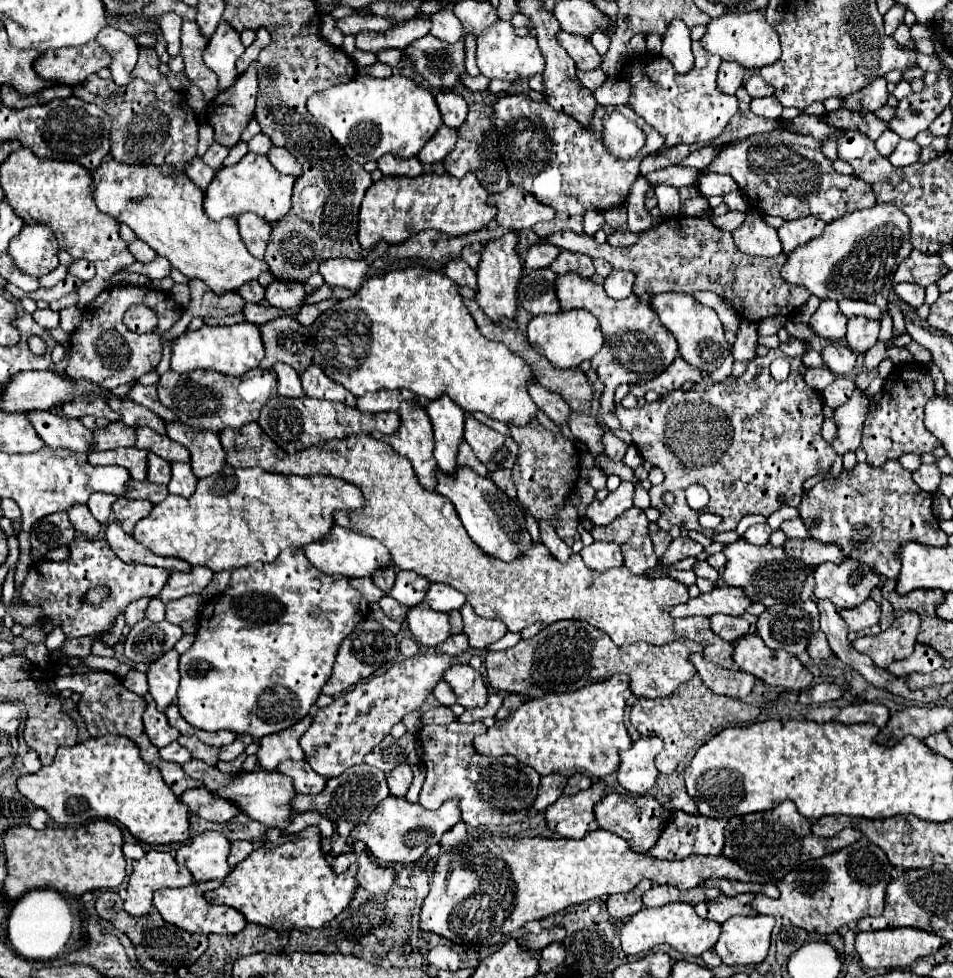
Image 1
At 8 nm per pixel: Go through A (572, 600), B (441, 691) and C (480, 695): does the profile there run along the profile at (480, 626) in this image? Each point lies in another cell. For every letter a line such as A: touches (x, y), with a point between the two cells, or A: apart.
A: touches (487, 617)
B: apart
C: apart

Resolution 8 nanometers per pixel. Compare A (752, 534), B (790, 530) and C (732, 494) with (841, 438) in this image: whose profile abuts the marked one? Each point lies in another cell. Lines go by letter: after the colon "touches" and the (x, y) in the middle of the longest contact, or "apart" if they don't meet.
A: apart
B: apart
C: touches (833, 448)

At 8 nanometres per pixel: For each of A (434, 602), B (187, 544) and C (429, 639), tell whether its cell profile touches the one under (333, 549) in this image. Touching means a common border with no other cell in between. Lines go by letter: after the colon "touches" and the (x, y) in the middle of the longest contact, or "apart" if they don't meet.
A: apart
B: touches (319, 539)
C: apart

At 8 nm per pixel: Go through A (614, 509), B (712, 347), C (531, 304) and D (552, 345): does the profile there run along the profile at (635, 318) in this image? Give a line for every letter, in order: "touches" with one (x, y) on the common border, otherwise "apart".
A: apart
B: touches (664, 327)
C: touches (555, 293)
D: touches (597, 321)

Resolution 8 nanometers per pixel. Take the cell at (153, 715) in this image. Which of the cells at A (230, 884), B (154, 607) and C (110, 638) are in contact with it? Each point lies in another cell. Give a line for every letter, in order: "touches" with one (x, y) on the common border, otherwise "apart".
A: apart
B: apart
C: apart

